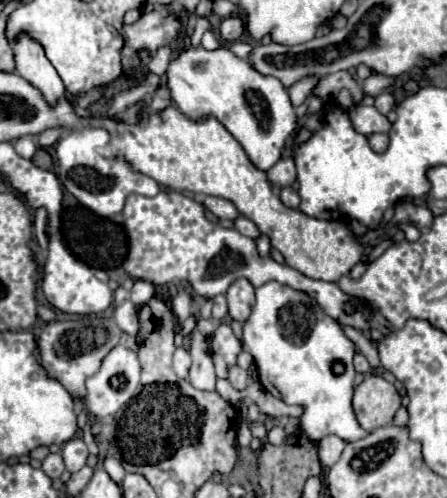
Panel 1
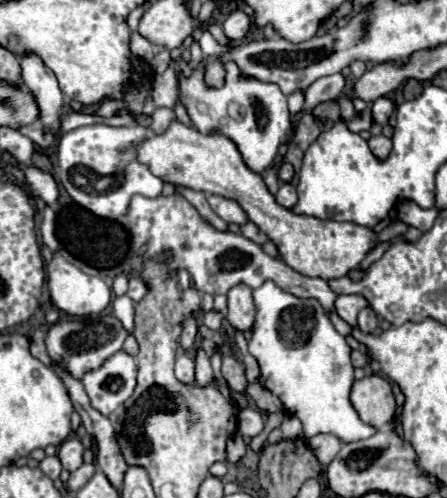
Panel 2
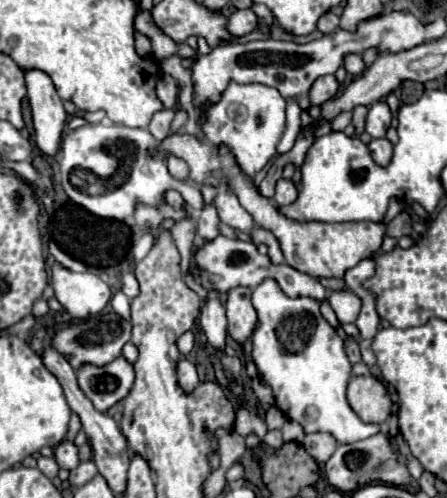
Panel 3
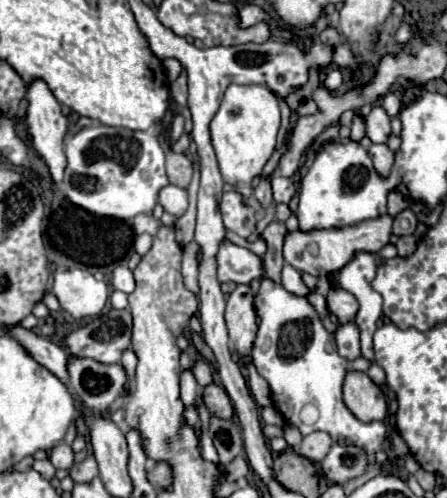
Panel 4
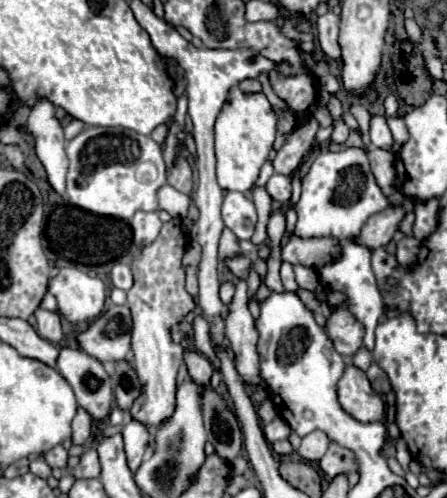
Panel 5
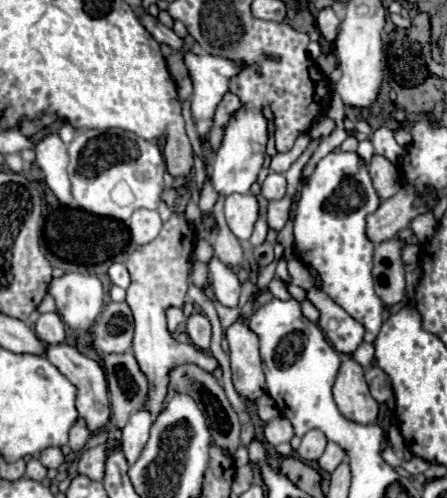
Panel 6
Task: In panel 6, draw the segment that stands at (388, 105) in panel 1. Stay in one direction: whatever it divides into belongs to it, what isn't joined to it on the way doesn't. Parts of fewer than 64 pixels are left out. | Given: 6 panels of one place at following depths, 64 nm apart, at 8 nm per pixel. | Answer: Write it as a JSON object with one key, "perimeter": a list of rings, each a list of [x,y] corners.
{"perimeter":[[[380,126],[372,132],[372,144],[376,148],[376,154],[382,154],[382,156],[388,156],[388,160],[392,160],[394,164],[400,160],[400,156],[404,154],[404,148],[396,144],[394,140],[394,134],[388,126]]]}

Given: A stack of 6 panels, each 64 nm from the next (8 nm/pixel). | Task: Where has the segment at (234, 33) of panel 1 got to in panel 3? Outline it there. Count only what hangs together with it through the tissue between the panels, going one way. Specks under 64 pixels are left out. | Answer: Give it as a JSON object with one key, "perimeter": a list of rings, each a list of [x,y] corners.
{"perimeter":[[[234,10],[230,14],[230,18],[228,18],[226,28],[228,28],[228,32],[232,36],[242,38],[242,36],[250,34],[256,28],[256,22],[258,22],[258,18],[254,16],[252,10]]]}

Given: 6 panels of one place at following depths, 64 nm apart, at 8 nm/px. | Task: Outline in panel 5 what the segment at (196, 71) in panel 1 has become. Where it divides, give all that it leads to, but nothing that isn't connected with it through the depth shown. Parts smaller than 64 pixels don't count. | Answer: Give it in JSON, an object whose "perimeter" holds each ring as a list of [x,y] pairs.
{"perimeter":[[[236,86],[230,88],[228,98],[214,124],[216,178],[224,190],[246,192],[254,186],[258,172],[274,146],[276,124],[278,116],[264,92],[242,92]]]}

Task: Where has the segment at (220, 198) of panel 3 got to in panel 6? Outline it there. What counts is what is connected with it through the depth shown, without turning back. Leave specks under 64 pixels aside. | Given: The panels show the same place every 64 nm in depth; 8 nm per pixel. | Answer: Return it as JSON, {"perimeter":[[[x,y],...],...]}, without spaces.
{"perimeter":[[[230,194],[224,200],[224,216],[240,242],[252,236],[254,222],[258,220],[258,202],[254,194]]]}

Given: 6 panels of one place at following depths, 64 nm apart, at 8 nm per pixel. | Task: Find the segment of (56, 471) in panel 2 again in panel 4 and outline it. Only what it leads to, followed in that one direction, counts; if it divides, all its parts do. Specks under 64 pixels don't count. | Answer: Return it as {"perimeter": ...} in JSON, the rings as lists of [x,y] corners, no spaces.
{"perimeter":[[[46,458],[46,460],[36,460],[32,468],[38,470],[46,480],[50,480],[50,478],[56,474],[56,468],[54,468],[54,464],[52,464],[48,458]]]}

